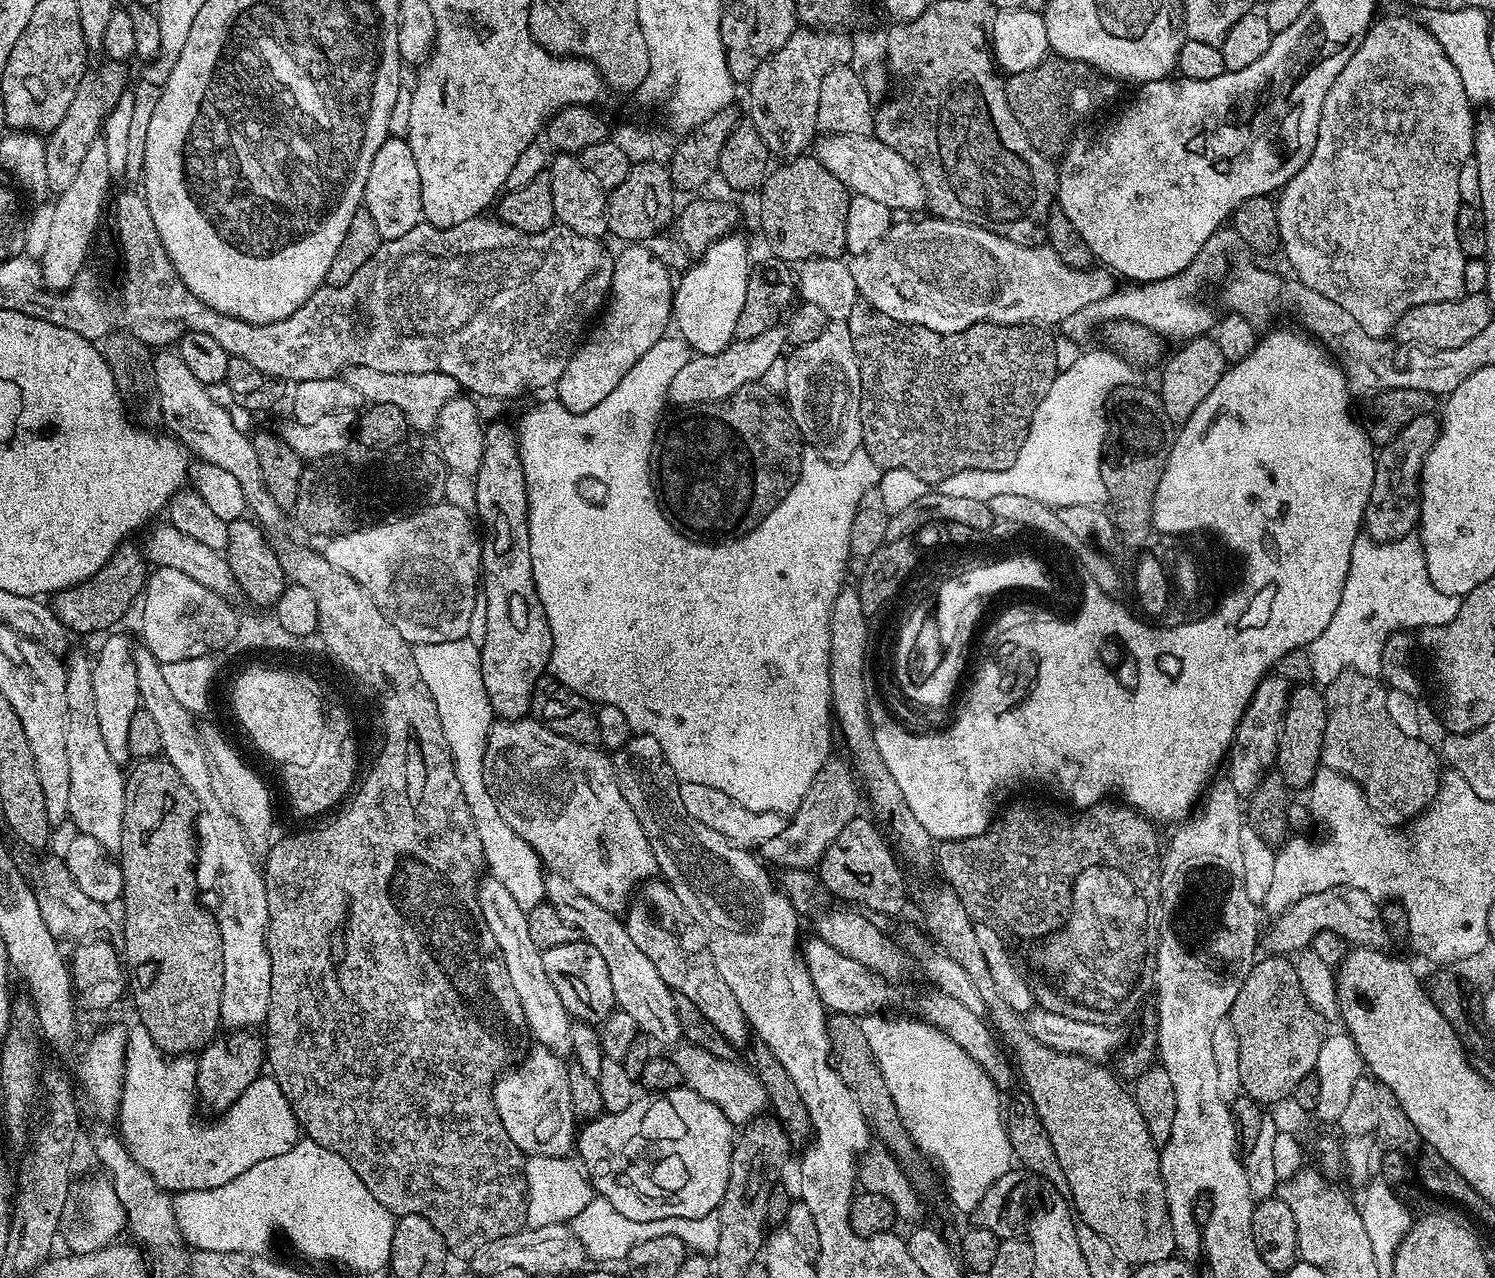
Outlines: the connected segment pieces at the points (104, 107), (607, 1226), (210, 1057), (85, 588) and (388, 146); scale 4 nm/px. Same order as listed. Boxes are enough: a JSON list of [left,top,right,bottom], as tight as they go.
[[44,62,128,194],[570,1198,720,1261],[196,1030,266,1114],[50,542,150,633],[363,138,422,241]]

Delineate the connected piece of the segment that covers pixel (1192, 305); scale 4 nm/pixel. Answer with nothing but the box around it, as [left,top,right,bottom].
[1062,231,1234,342]

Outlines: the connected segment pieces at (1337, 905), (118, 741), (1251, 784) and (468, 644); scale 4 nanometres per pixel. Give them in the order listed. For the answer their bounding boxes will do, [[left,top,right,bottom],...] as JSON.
[[1268,886,1390,954],[92,634,141,766],[1226,674,1293,798],[412,638,546,912]]

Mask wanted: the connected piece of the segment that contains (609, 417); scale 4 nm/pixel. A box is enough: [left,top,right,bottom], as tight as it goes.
[518,338,882,814]

